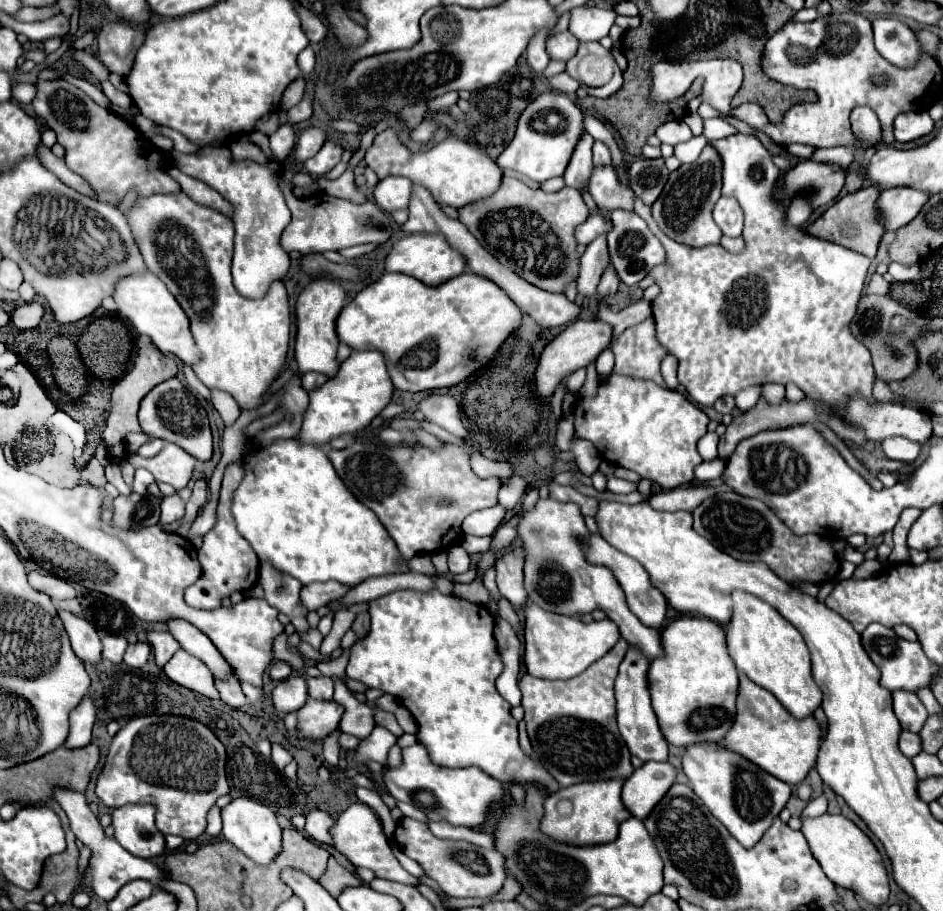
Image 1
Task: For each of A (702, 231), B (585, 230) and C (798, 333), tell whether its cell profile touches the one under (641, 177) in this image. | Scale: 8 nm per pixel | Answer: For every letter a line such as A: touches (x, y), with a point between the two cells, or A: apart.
A: touches (661, 190)
B: apart
C: touches (642, 201)

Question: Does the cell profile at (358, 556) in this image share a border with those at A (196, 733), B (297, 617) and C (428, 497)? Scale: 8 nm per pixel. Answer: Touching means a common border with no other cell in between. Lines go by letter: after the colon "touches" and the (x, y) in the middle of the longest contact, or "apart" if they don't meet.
A: apart
B: touches (282, 573)
C: touches (365, 506)

